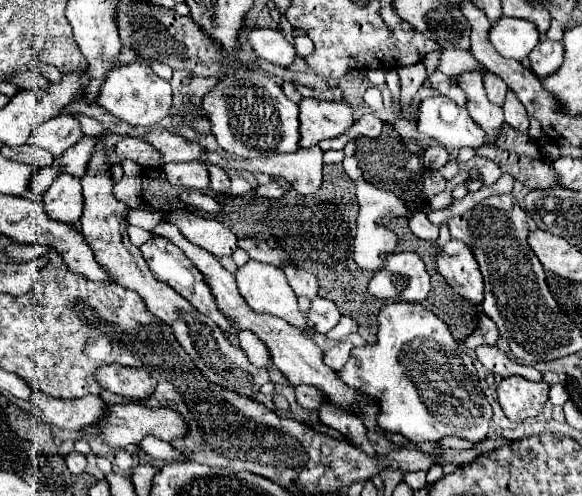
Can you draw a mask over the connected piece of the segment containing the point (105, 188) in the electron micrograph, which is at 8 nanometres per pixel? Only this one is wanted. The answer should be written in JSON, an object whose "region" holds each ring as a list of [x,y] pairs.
{"region":[[[97,144],[93,150],[93,158],[89,162],[87,174],[81,178],[83,198],[85,198],[81,226],[83,226],[85,242],[89,244],[89,248],[93,248],[95,260],[101,264],[101,268],[105,268],[105,272],[109,272],[113,282],[137,292],[145,300],[147,310],[171,326],[177,342],[183,346],[183,350],[191,356],[193,364],[201,370],[201,374],[209,382],[219,384],[221,388],[229,388],[247,398],[257,394],[259,388],[269,382],[269,372],[265,368],[255,368],[253,364],[249,364],[243,350],[235,348],[227,340],[223,330],[217,324],[213,324],[213,320],[201,316],[201,312],[197,312],[183,296],[177,296],[177,292],[173,292],[173,288],[169,288],[165,282],[155,280],[139,248],[129,242],[127,220],[125,220],[129,208],[127,204],[113,198],[113,180],[109,178],[107,154],[109,150]]]}

